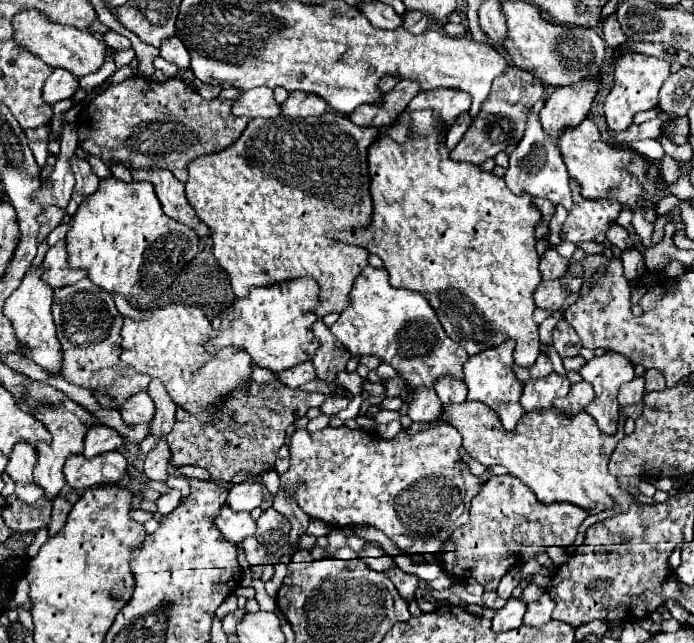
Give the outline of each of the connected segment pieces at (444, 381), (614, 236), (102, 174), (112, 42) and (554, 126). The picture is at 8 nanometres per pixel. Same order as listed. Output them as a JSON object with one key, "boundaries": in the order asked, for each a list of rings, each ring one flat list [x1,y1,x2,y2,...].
{"boundaries":[[[444,376,436,382,434,386,438,398,442,400,442,404,462,404,466,402,466,396,468,396,468,390,466,390,466,384,452,378,452,376]],[[614,224,614,226,610,228,610,232,606,234,606,238,608,238,614,246,618,246,620,250,634,248,634,244,632,244,632,240,630,240,630,234,628,234,628,230,624,230,624,228,622,228,622,226,618,226,618,224]],[[90,156,90,158,88,158,88,162,90,162,90,166,92,166,92,170,96,172,96,176,98,176,98,178,108,178,108,176,112,176,110,168,108,168,102,160,98,160,96,156]],[[108,30,108,32,104,34,104,42,106,42,110,48,114,48,114,50,128,50,128,48,130,48,130,40,124,38,124,36,118,34,118,32,112,32,112,30]],[[584,80,572,86,556,88,546,100,540,122,550,138,558,138,564,128,578,126,590,112,590,104,598,92,596,80]]]}

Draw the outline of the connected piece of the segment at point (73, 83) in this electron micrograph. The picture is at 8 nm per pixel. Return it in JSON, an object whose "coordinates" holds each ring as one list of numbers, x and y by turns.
{"coordinates":[[54,68,52,74,48,76,48,80,44,82,42,96,48,104,54,104,58,100,72,98,76,94,76,90,78,90,78,78,72,76,64,68]]}

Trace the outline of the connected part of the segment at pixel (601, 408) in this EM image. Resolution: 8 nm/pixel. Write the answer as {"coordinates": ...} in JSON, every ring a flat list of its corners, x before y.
{"coordinates":[[608,350,600,358,588,360,582,368,580,374,586,382,592,384,594,388,594,402,584,408,588,412,598,428,606,434,614,434,618,428,618,390,624,382,630,382,636,378,634,374,634,364,618,352]]}

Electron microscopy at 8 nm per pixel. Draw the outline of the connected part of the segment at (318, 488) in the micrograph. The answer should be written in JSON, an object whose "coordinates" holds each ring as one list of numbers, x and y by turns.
{"coordinates":[[412,422,410,428,402,428,392,440,346,426,318,432,296,430,290,440,290,468,280,476,280,482,286,490,296,490,296,482,302,482,298,486,300,508,310,518,324,520,336,528,374,526,394,540,404,554,442,552,448,536,470,520,470,500,480,492,478,478,470,474,468,464,458,454,460,432,450,424,430,426,426,422]]}

